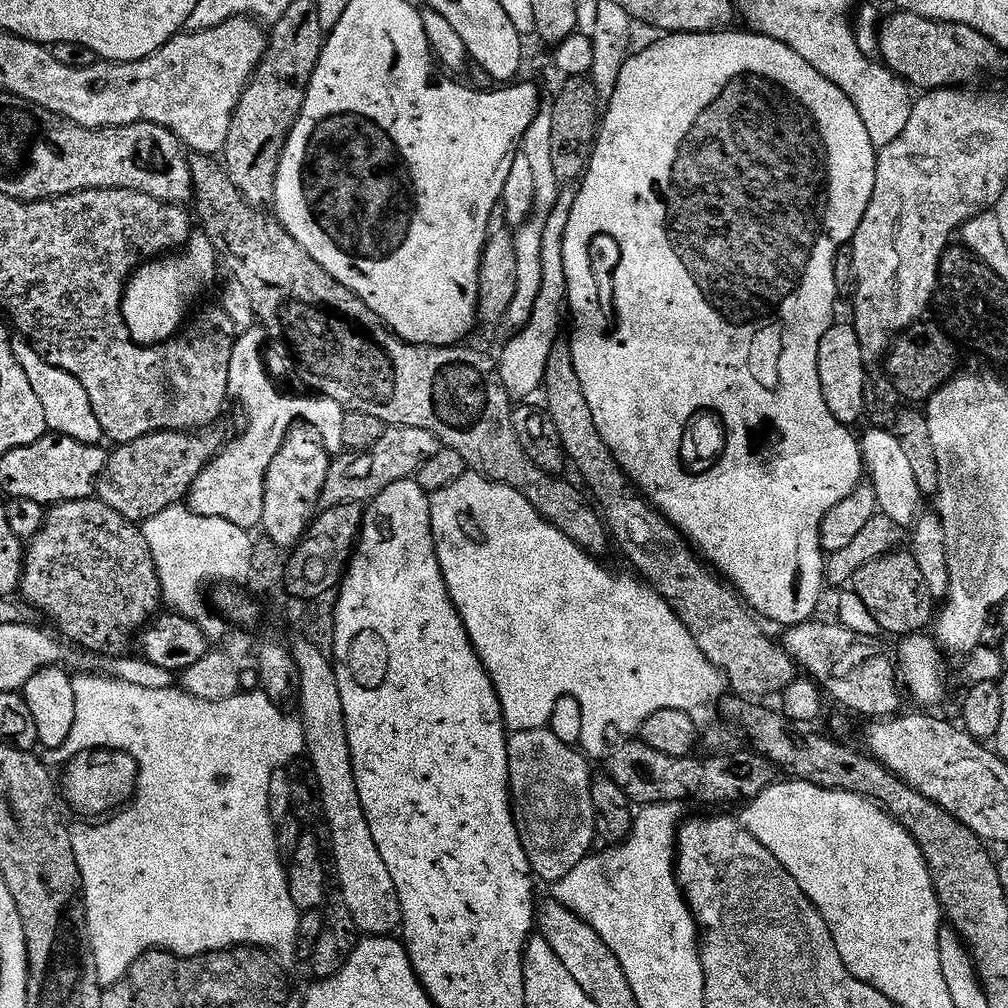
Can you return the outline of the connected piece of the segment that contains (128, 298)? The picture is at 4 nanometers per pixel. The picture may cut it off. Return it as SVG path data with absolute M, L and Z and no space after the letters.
M196 234L183 250L165 255L163 258L149 260L136 269L124 290L124 321L135 344L162 344L166 340L171 340L185 327L184 315L187 314L188 307L203 294L204 288L210 287L216 280L216 260L218 264L218 253L212 245L212 239L203 234Z

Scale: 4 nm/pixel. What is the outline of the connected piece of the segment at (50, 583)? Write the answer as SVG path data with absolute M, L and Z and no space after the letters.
M89 498L87 500L71 500L65 504L55 505L47 513L47 521L43 528L40 529L35 537L33 537L26 548L24 557L24 576L20 579L19 595L27 603L31 604L37 613L48 612L48 616L54 623L60 627L59 635L61 637L73 640L76 644L81 644L84 648L89 648L92 652L101 652L104 658L123 657L128 647L133 647L134 641L137 639L138 633L161 611L162 608L162 593L160 590L160 579L158 578L158 570L154 558L148 549L148 543L144 537L141 525L132 523L118 514L117 510L112 510L99 498Z

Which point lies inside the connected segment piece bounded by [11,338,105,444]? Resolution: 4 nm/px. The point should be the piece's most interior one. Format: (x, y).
(69, 412)

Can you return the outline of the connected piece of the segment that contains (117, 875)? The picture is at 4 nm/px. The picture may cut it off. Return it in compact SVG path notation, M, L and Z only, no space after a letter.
M101 674L102 676L72 676L72 685L74 686L74 726L70 730L70 738L66 738L62 752L65 757L71 758L82 754L83 752L93 752L98 749L123 750L126 754L132 755L134 762L138 766L140 773L138 774L138 782L136 783L136 795L134 803L127 810L119 813L120 820L112 820L105 828L84 828L81 832L78 830L72 832L72 845L74 846L74 858L80 867L82 874L82 882L84 883L84 909L86 910L86 918L88 919L88 937L92 943L92 953L94 954L94 962L98 970L98 978L101 985L111 986L119 982L128 972L128 967L143 954L143 952L151 952L153 950L163 950L166 952L175 952L178 956L201 956L203 952L222 952L225 948L238 948L241 946L251 946L253 948L263 948L273 954L281 954L280 952L292 952L296 947L296 939L298 938L298 926L300 925L301 911L294 906L294 898L290 898L290 890L288 889L288 878L286 875L285 861L280 859L278 846L276 845L277 825L274 823L270 814L270 778L274 773L287 769L293 760L299 760L305 755L304 746L304 726L299 719L296 720L292 716L287 716L281 705L278 705L270 699L263 690L255 692L243 692L226 698L222 702L206 702L189 695L188 692L181 690L179 687L160 690L146 690L145 687L131 685L130 682L118 680L109 674Z

